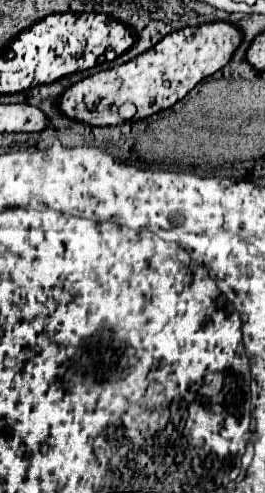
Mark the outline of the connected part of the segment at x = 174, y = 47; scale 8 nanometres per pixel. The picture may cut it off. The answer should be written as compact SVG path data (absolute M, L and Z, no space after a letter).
M225 21L201 23L173 31L141 57L135 57L119 67L95 73L69 87L63 93L59 107L71 119L105 127L121 123L119 107L129 101L137 107L135 119L145 119L163 109L169 109L179 99L183 99L201 79L225 67L231 61L235 49L241 45L241 37L241 31Z

